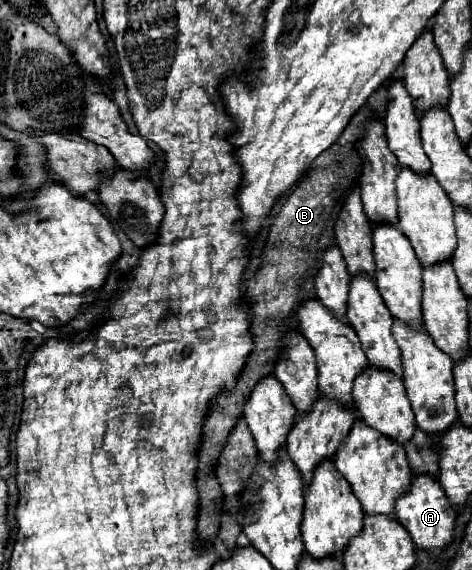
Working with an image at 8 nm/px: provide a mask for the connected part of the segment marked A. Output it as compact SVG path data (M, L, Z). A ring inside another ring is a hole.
M414 474L410 488L396 500L396 518L408 530L418 548L440 552L452 540L456 510L446 500L446 494L436 478L428 474Z

